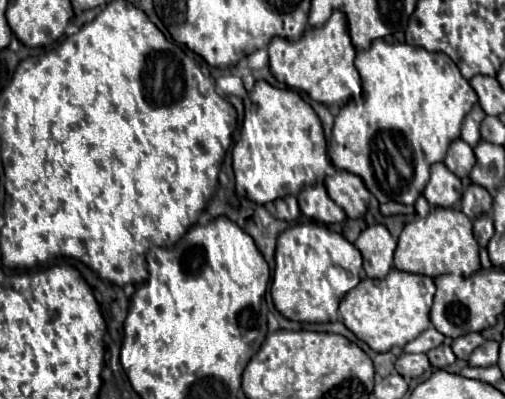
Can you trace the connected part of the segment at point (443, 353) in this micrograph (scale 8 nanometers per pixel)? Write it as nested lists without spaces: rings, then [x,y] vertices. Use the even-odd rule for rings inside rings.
[[[445,344],[429,350],[427,356],[429,356],[429,362],[431,362],[435,368],[445,368],[457,360],[451,347]]]

